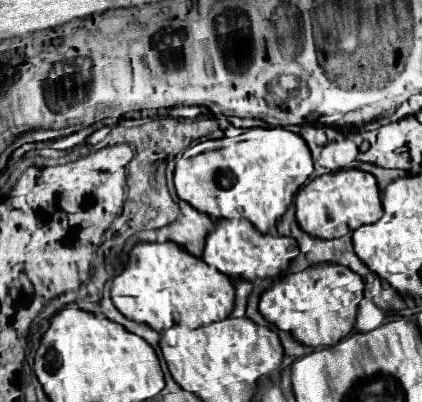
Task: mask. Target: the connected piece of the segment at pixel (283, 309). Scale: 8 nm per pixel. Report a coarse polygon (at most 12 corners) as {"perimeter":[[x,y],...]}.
{"perimeter":[[336,263],[280,278],[260,313],[310,347],[348,337],[364,281]]}

